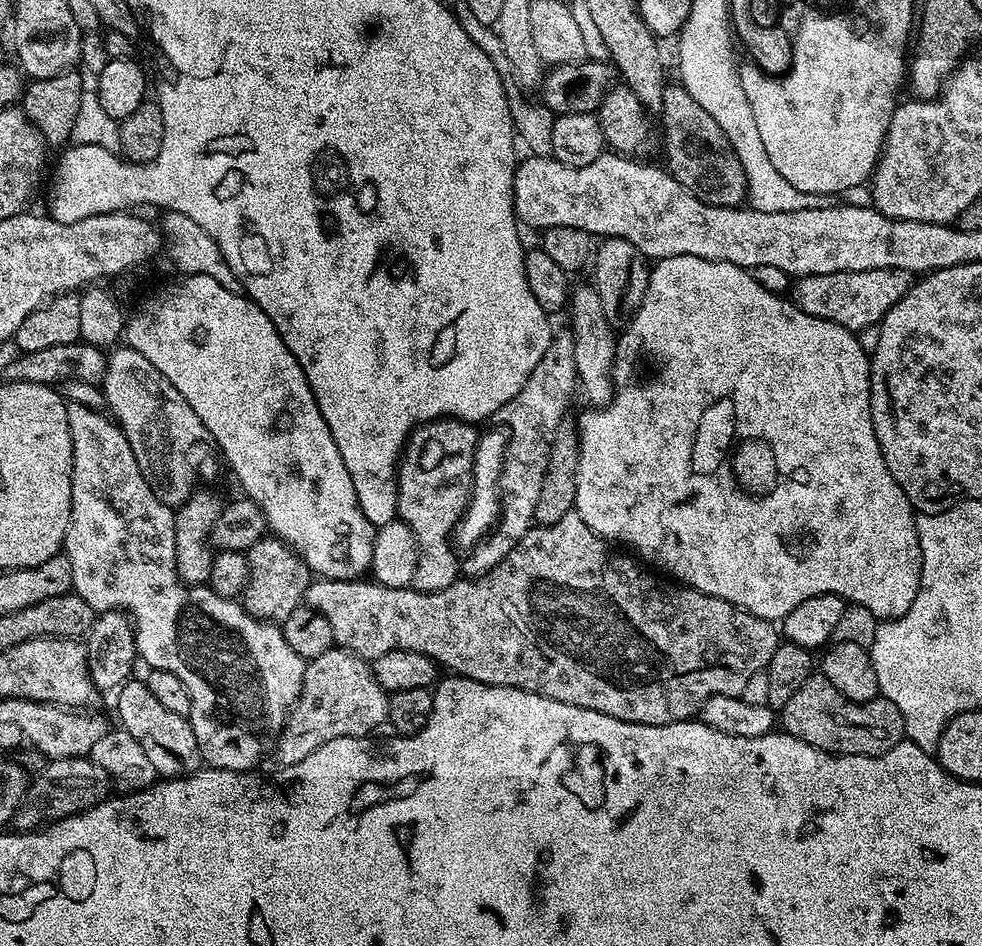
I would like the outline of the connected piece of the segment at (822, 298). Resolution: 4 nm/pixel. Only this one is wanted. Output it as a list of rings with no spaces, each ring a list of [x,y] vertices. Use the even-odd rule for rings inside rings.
[[[893,268],[862,270],[861,272],[835,272],[801,276],[790,293],[792,303],[814,318],[834,322],[851,332],[863,333],[863,328],[879,325],[884,315],[908,293],[909,273]]]

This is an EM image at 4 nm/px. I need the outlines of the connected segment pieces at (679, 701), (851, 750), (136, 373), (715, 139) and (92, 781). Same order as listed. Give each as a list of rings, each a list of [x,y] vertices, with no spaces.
[[[570,511],[566,514],[566,518],[558,518],[558,522],[531,528],[518,542],[518,546],[514,546],[514,550],[506,554],[503,562],[494,566],[494,570],[475,578],[457,578],[441,592],[419,592],[411,586],[387,588],[364,578],[354,580],[316,578],[302,593],[302,600],[307,607],[318,610],[322,618],[326,618],[326,622],[330,622],[330,630],[334,630],[334,638],[339,647],[346,648],[355,656],[361,656],[369,662],[375,662],[382,654],[391,652],[426,654],[431,660],[436,661],[441,669],[448,668],[444,670],[457,676],[465,676],[483,684],[497,684],[507,688],[517,688],[523,692],[542,694],[542,698],[554,698],[554,702],[566,702],[566,706],[598,710],[598,714],[606,714],[610,718],[618,718],[622,722],[631,724],[662,726],[693,719],[699,713],[701,704],[706,703],[711,696],[718,694],[739,696],[744,693],[746,682],[750,682],[754,674],[767,669],[770,658],[774,658],[774,650],[782,643],[781,633],[773,621],[758,618],[747,612],[745,608],[734,606],[717,596],[702,594],[679,582],[661,578],[655,571],[645,567],[639,559],[615,550],[620,551],[604,537],[594,534],[594,530],[590,530],[590,526],[586,526],[586,522],[582,522],[582,518],[576,515],[575,511]]]
[[[813,674],[809,680],[802,682],[802,687],[790,697],[790,702],[786,702],[786,706],[779,709],[778,724],[789,736],[823,752],[831,752],[834,756],[881,756],[905,739],[904,717],[898,706],[894,706],[894,702],[883,698],[870,702],[854,702],[838,694],[838,690],[834,690],[834,686],[830,686],[830,682],[826,682],[826,678],[819,674]]]
[[[116,346],[107,357],[108,373],[104,376],[102,391],[111,415],[126,434],[139,472],[155,496],[168,507],[180,507],[197,491],[202,478],[210,478],[222,468],[212,436],[202,418],[194,414],[190,402],[186,402],[186,398],[182,398],[182,394],[178,394],[168,379],[138,354],[138,350]]]
[[[665,85],[658,120],[664,127],[666,170],[679,184],[715,208],[738,208],[747,201],[748,183],[738,154],[734,154],[730,142],[726,142],[726,134],[722,134],[718,122],[694,102],[683,85]]]
[[[89,757],[48,760],[45,765],[37,776],[31,777],[28,792],[24,795],[24,800],[14,817],[15,831],[35,832],[74,814],[82,814],[109,799],[110,781],[106,770]]]

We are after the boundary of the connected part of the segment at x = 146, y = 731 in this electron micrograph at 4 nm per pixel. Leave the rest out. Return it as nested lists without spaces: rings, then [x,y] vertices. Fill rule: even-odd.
[[[132,678],[127,681],[115,693],[116,712],[120,715],[119,727],[146,750],[154,770],[164,778],[175,778],[178,776],[190,776],[193,772],[200,771],[202,761],[198,742],[194,738],[194,730],[187,716],[174,714],[174,710],[166,710],[162,702],[152,693],[147,683]]]

